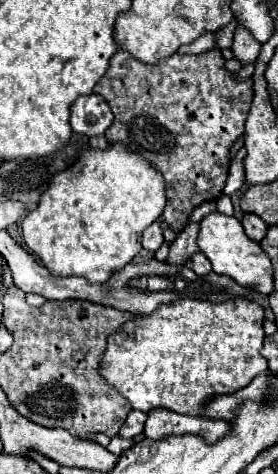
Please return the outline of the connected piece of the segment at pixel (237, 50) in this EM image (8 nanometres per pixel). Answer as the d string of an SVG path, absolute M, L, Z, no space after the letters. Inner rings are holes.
M237 25L235 35L233 35L233 47L231 47L231 49L233 49L233 53L235 53L235 57L237 57L239 61L251 63L251 61L257 59L259 49L261 49L261 43L251 35L249 29Z

